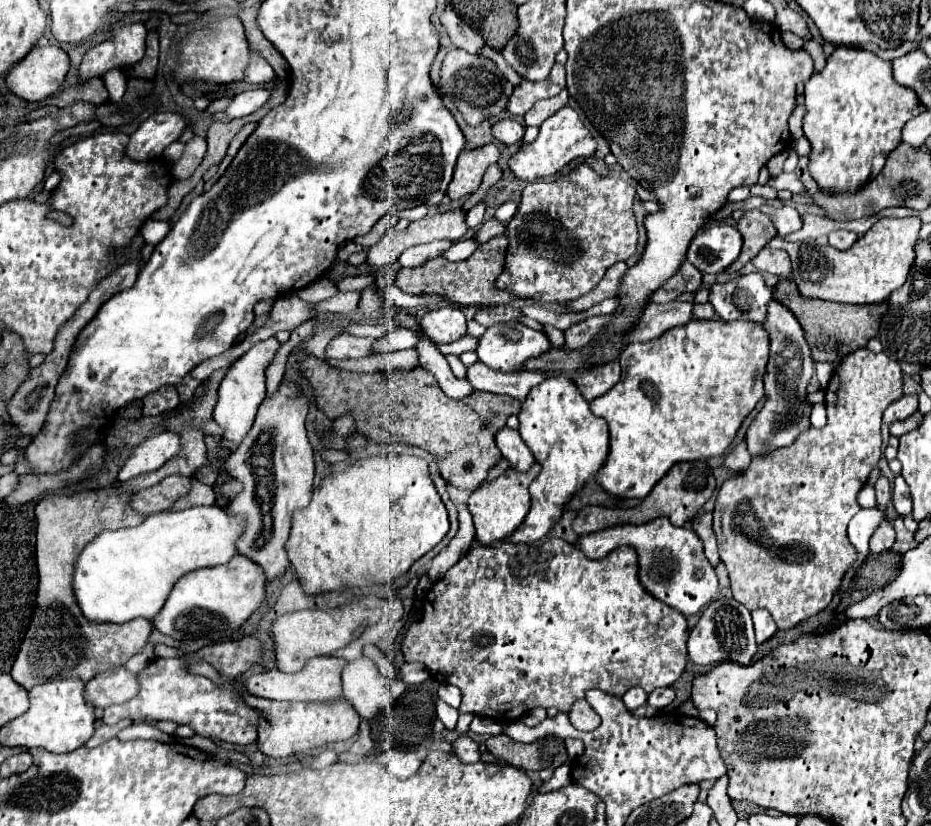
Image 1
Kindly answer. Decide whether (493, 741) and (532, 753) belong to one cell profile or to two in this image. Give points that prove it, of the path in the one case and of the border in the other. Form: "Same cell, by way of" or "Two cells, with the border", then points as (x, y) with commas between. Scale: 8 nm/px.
Same cell, by way of (512, 752)

